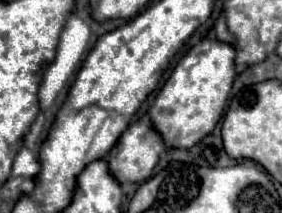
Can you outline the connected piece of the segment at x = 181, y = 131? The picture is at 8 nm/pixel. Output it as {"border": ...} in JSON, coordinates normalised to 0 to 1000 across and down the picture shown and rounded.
{"border":[[[720,188],[628,291],[528,516],[543,592],[578,629],[599,695],[677,695],[762,601],[798,516],[826,376],[833,225],[777,188]]]}

